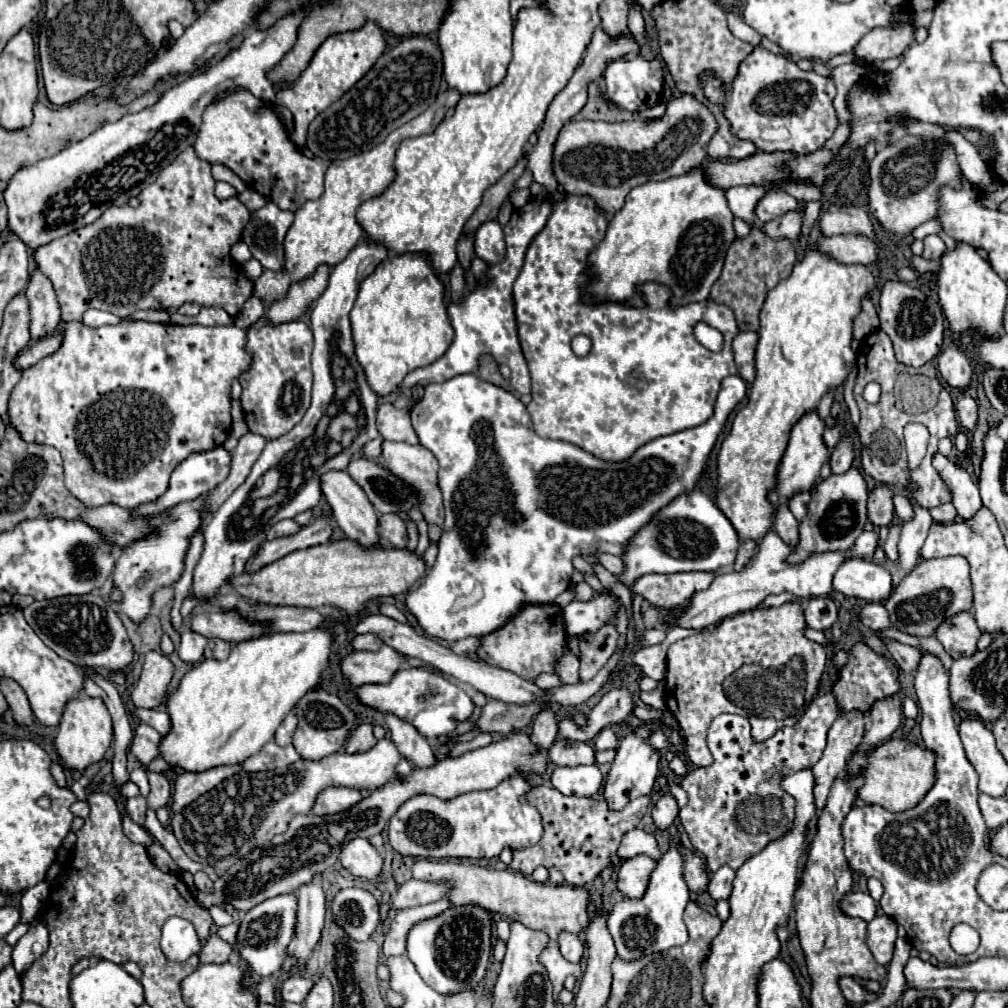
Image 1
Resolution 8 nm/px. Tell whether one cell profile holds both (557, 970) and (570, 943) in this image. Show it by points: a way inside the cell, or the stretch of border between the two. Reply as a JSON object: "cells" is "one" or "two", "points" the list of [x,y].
{"cells":"two","points":[[555,941],[556,946],[560,951],[560,954],[563,954],[564,958],[568,959],[568,962],[582,963]]}

